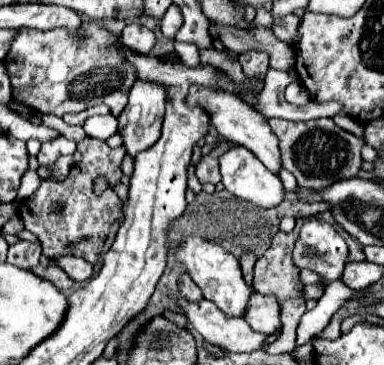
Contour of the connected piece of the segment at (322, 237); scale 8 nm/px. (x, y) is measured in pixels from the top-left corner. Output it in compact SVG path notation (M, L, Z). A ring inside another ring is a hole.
M309 218L305 226L301 228L301 234L295 242L295 250L292 253L293 262L299 268L309 268L317 272L323 282L321 286L327 286L331 280L343 278L343 264L347 258L347 244L345 240L335 232L335 228L327 222L321 222L317 218ZM313 246L317 248L317 258L307 258L305 248Z

